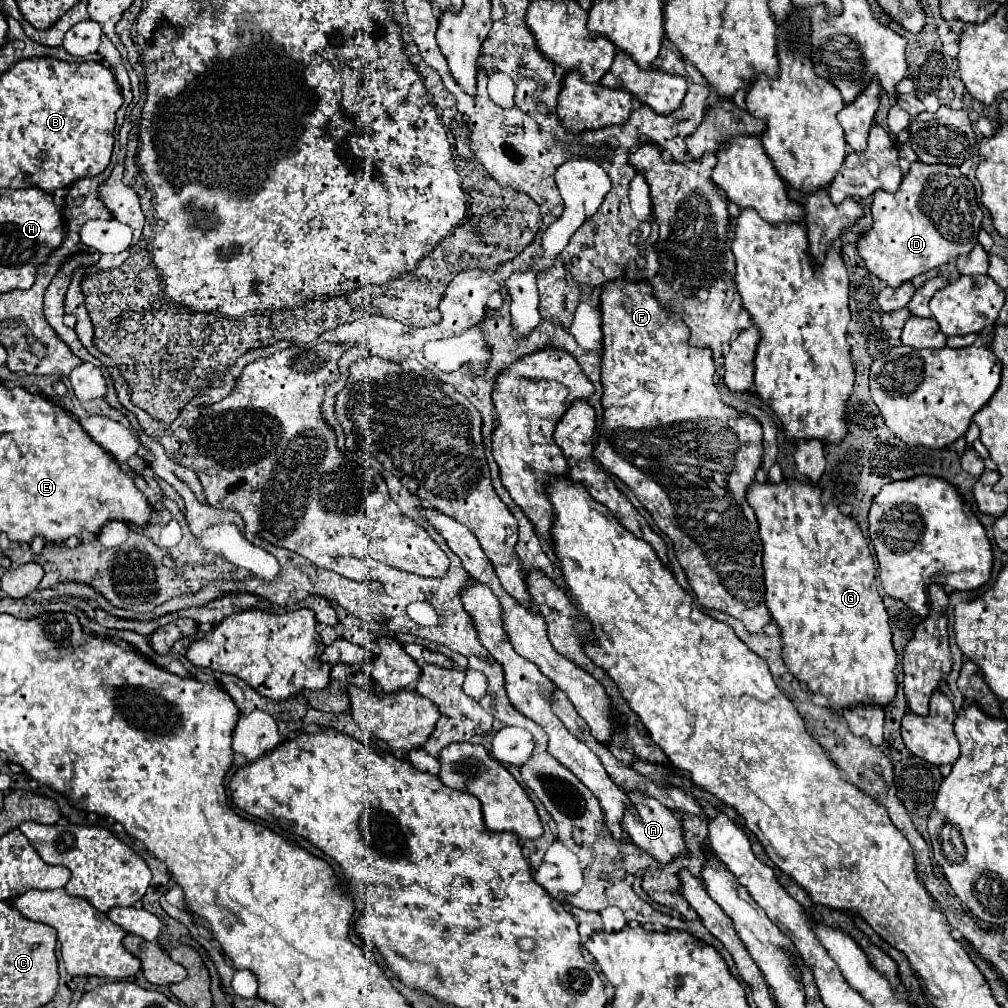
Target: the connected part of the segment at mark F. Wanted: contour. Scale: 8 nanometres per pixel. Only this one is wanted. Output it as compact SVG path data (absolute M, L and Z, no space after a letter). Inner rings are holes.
M616 279L608 283L602 291L602 335L604 335L604 353L602 353L602 387L604 387L604 397L602 397L602 407L604 407L604 419L602 419L602 429L598 433L598 441L594 447L594 459L612 475L616 475L634 495L636 499L644 505L644 509L652 515L654 523L662 533L670 537L674 543L676 559L684 567L688 583L692 591L698 597L698 603L706 609L718 609L724 611L738 621L744 623L744 627L750 633L760 633L766 623L770 623L770 613L764 605L764 571L762 571L762 541L758 535L758 521L754 517L754 511L750 505L746 505L746 489L756 477L756 471L762 465L762 427L758 421L754 421L750 415L744 415L720 401L720 393L712 381L714 375L714 361L712 353L708 347L698 349L688 345L688 327L682 323L680 317L670 315L662 309L662 305L656 301L652 295L652 287L646 281L640 283L630 283L624 279ZM684 421L714 421L712 425L678 425Z

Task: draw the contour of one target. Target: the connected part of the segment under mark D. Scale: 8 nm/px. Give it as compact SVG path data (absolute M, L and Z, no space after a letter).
M920 161L912 163L896 193L876 191L872 195L872 217L874 225L868 233L864 233L864 237L860 237L858 253L864 259L868 271L894 289L924 271L936 269L964 253L970 253L978 243L978 233L982 229L982 209L976 203L976 191L970 179L964 177L958 167L926 165Z

